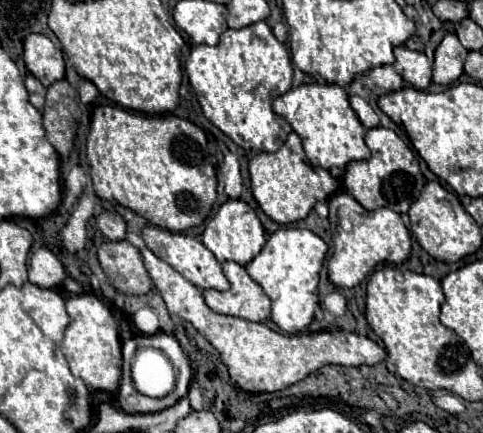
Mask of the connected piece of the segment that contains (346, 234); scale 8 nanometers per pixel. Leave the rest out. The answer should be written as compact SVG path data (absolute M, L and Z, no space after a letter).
M338 193L328 201L328 209L330 209L330 233L332 233L332 241L334 241L334 255L328 263L328 277L336 287L356 287L358 283L362 283L378 265L390 263L390 265L398 265L404 263L410 255L410 231L406 229L406 225L402 223L402 217L398 213L394 213L388 207L376 209L376 211L366 211L352 195L348 193Z

